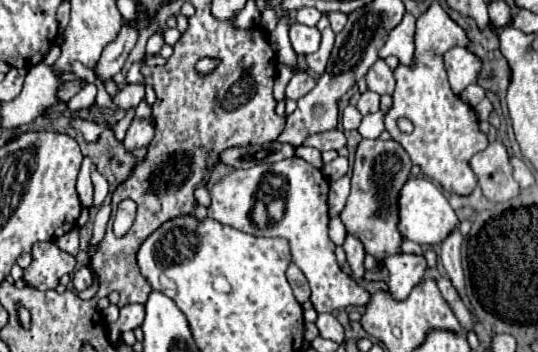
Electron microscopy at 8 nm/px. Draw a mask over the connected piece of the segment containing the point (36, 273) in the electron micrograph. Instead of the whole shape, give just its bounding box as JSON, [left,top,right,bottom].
[23,243,75,291]

